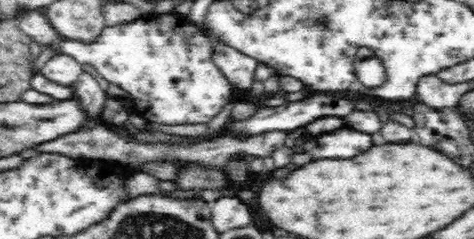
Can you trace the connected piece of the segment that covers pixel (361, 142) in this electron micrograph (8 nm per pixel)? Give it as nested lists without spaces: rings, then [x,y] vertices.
[[[338,128],[328,134],[312,136],[308,134],[302,144],[302,152],[310,156],[310,160],[322,160],[322,158],[340,158],[348,160],[354,158],[366,150],[372,148],[372,136],[358,132],[358,130],[348,130],[348,128]]]

